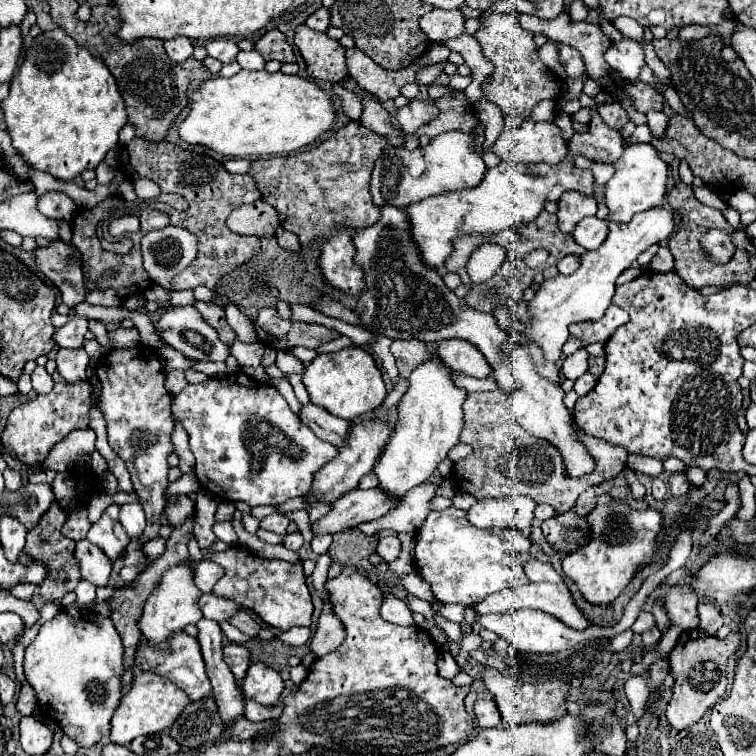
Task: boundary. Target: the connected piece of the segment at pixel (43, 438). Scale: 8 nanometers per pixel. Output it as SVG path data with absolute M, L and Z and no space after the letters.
M60 381L54 385L54 389L46 395L36 395L28 403L16 407L2 433L2 447L12 451L22 463L36 465L40 463L50 449L66 437L74 429L88 429L88 409L90 409L90 383L80 381L76 385Z

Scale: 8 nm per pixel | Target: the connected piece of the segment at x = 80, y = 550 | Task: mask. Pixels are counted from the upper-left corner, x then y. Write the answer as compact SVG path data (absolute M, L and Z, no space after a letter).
M86 539L78 541L76 557L80 561L82 579L90 581L96 587L106 587L108 585L110 571L112 571L112 561L108 561L108 557L100 549L96 549L96 545L92 545Z

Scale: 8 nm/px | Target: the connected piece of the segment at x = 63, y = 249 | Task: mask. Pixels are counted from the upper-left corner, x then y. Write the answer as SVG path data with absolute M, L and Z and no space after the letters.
M52 239L44 247L34 249L36 271L42 273L62 297L62 303L74 307L84 301L86 289L82 285L82 253L78 247Z

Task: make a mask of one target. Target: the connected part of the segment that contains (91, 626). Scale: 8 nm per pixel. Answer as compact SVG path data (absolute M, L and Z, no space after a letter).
M90 609L60 611L52 621L40 627L36 639L26 647L24 673L38 697L38 711L58 723L64 735L72 737L78 747L92 747L110 741L110 719L124 697L124 645L110 617L102 617Z

